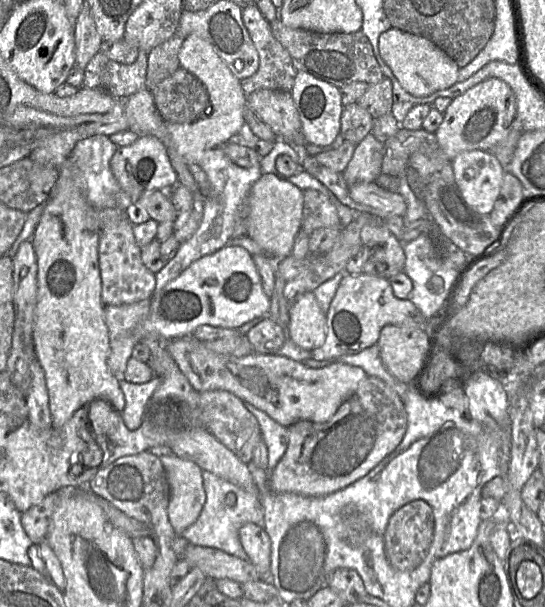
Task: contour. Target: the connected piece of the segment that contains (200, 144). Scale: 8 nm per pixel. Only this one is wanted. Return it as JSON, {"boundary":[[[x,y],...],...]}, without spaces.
{"boundary":[[[196,35],[186,37],[178,58],[180,67],[193,74],[205,85],[210,98],[210,106],[207,109],[207,111],[210,110],[209,115],[192,123],[167,123],[170,138],[177,153],[189,165],[198,163],[198,159],[201,159],[205,151],[222,146],[238,134],[245,123],[244,109],[247,106],[248,94],[242,81],[231,72],[213,46],[204,39]]]}

